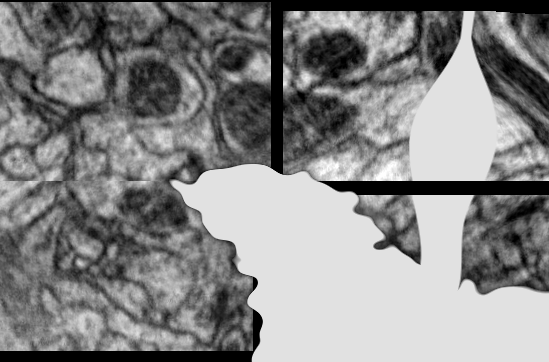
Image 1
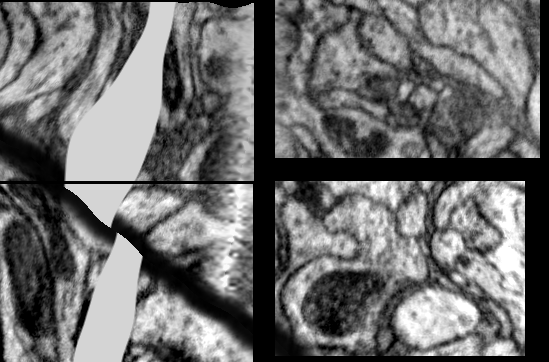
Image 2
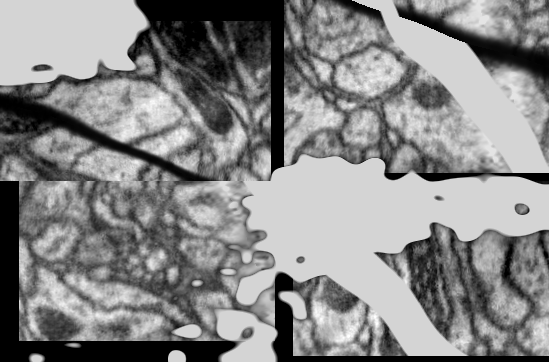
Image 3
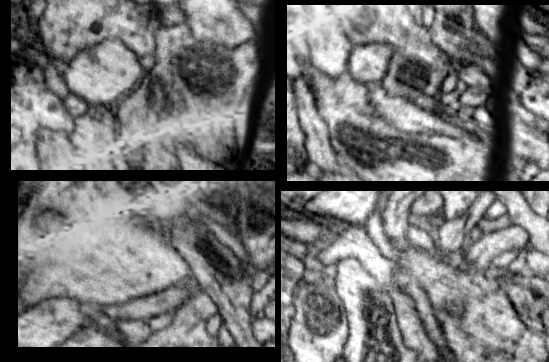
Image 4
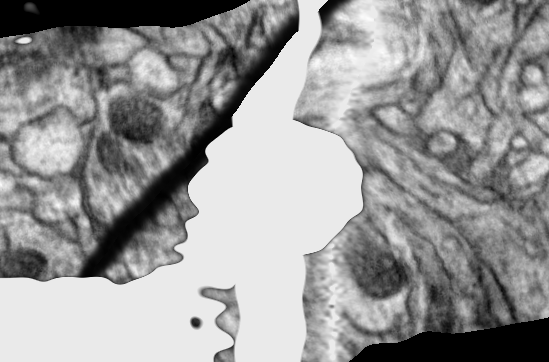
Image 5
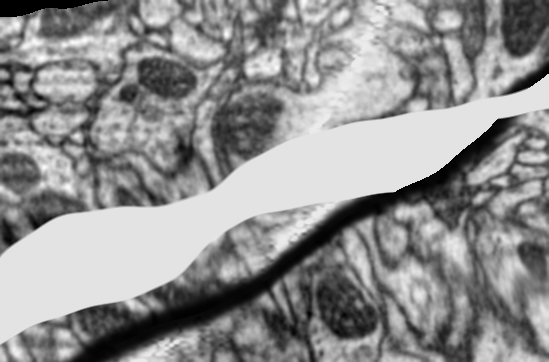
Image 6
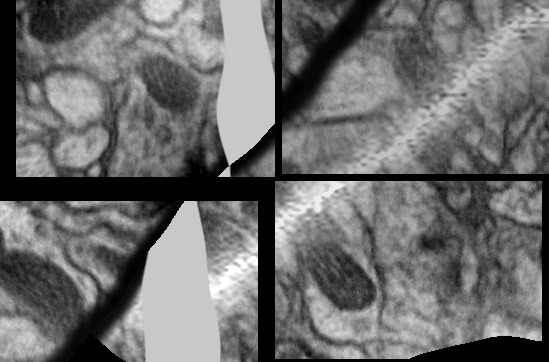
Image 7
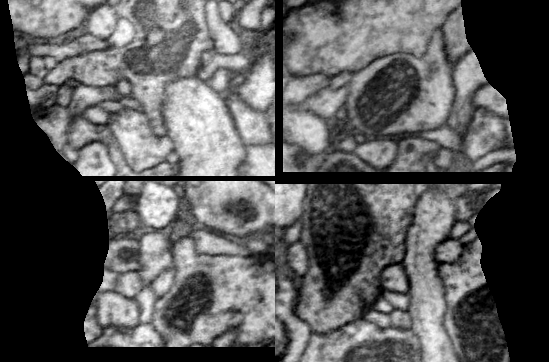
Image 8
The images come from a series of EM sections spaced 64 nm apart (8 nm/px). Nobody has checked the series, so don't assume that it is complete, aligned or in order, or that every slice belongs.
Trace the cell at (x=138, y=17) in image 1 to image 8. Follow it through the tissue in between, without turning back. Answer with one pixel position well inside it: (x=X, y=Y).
(x=156, y=253)

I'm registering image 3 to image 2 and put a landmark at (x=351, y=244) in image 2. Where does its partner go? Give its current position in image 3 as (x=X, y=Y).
(x=465, y=130)

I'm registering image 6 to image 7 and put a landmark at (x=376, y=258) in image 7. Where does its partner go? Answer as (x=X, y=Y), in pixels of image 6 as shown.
(x=376, y=280)

